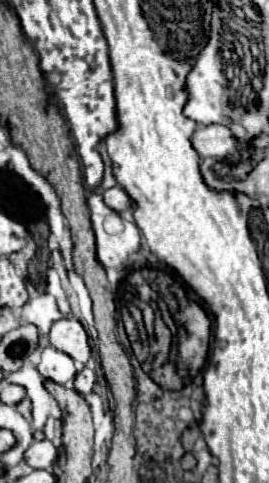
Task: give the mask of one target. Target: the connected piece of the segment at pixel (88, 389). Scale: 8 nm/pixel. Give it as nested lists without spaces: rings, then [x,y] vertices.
[[[83,369],[77,373],[75,377],[75,389],[81,393],[81,395],[89,395],[93,393],[93,387],[95,387],[95,373],[91,369]]]

